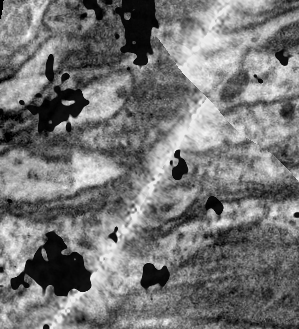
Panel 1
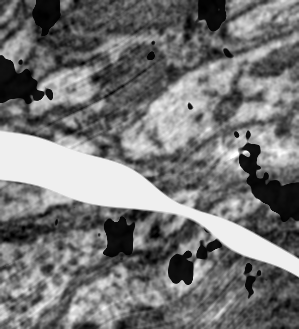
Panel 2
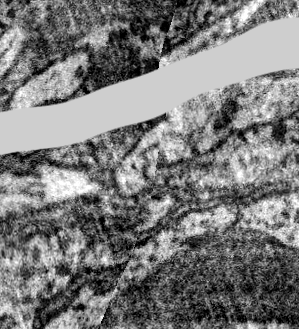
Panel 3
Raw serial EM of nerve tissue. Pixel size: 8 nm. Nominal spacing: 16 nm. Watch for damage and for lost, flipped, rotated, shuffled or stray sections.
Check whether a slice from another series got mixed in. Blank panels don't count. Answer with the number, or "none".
none

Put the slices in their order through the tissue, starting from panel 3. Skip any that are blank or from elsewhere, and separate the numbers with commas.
3, 1, 2

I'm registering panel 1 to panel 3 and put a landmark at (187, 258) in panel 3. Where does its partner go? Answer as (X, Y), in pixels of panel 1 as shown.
(211, 253)

